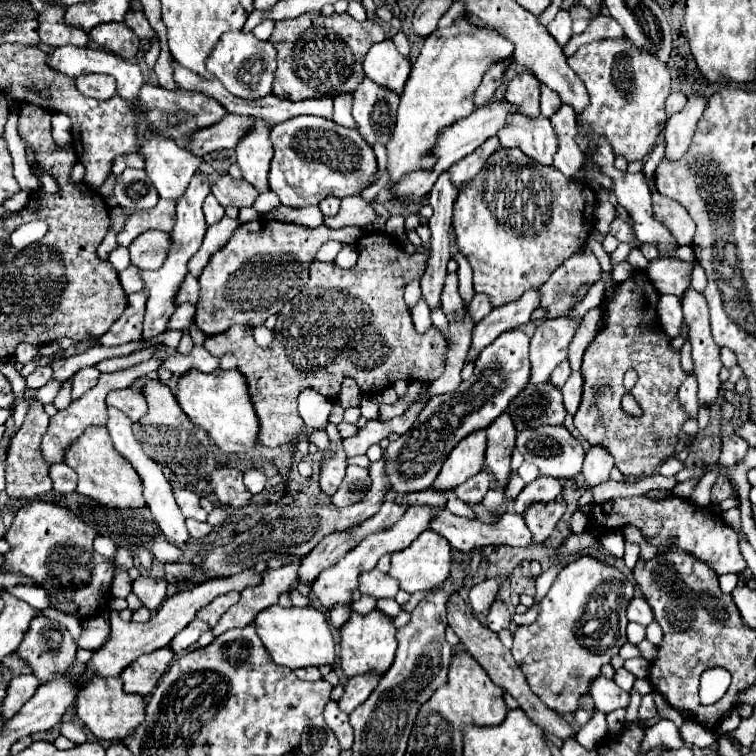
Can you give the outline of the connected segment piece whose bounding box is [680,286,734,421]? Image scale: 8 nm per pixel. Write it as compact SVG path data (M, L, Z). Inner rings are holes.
M688 286L686 292L682 294L680 302L682 302L682 310L684 310L684 322L686 322L686 326L688 326L688 338L690 338L690 344L692 344L694 374L696 374L696 378L698 378L698 400L700 400L700 404L718 404L721 406L722 419L731 421L734 415L732 404L718 398L718 388L720 388L718 372L720 372L720 368L722 368L722 362L720 362L720 348L716 346L716 342L712 340L712 334L710 334L706 298L704 298L704 294L700 294L700 292L696 292L692 286Z

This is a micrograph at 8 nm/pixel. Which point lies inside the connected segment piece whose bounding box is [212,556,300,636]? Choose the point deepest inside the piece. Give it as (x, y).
(254, 599)

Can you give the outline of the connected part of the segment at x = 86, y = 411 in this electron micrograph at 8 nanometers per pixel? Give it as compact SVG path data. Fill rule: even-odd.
M150 358L150 360L146 360L146 362L138 364L138 366L132 366L128 370L120 370L120 372L112 372L112 374L102 374L100 380L98 380L98 386L88 390L82 398L72 400L72 404L66 410L56 412L56 416L50 418L46 434L42 436L42 458L46 458L46 464L60 464L60 462L64 462L66 450L70 448L70 444L76 438L80 438L86 432L86 428L90 428L90 426L104 426L106 424L108 408L104 406L104 400L106 400L108 392L120 390L120 388L128 388L138 376L146 376L150 372L156 372L158 368L160 368L160 362L156 358Z

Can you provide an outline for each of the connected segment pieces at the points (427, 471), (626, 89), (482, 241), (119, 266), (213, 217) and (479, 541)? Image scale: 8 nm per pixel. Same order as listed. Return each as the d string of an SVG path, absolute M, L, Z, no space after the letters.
M518 328L500 334L496 342L482 350L474 364L474 374L458 386L458 392L432 398L418 414L414 426L398 440L390 442L384 450L388 462L386 476L396 492L418 492L430 488L452 448L470 432L486 428L496 420L508 408L510 400L526 388L530 376L528 342L530 338Z
M606 38L580 46L566 62L588 88L590 104L578 114L578 124L584 134L576 134L576 144L584 154L596 154L598 142L606 138L614 156L624 156L628 162L644 160L656 146L666 114L664 100L670 94L670 70L658 62L654 54L640 54L628 38Z
M500 148L500 150L496 150L496 152L486 160L486 166L480 170L480 174L476 174L476 178L472 178L470 182L464 182L464 184L460 186L458 198L456 198L456 202L454 202L452 230L454 230L454 234L456 234L458 252L462 252L462 254L468 258L470 266L472 266L472 272L474 272L474 290L476 290L478 294L486 294L494 306L504 306L504 304L508 304L508 302L512 302L512 300L518 300L528 288L540 286L542 282L546 282L546 278L550 278L550 274L552 274L566 258L570 258L572 254L576 254L576 252L584 246L584 242L586 242L586 238L588 238L588 234L590 234L590 230L592 230L592 226L594 226L594 204L596 204L594 190L592 190L590 186L586 186L584 182L574 182L574 180L570 180L568 176L560 174L556 168L552 168L552 166L542 166L542 164L534 162L532 158L526 158L526 154L522 154L522 150L518 150L518 148Z
M116 246L112 252L110 252L110 258L108 258L110 262L112 262L112 266L118 270L118 272L122 272L124 268L128 268L128 264L130 264L130 256L128 256L128 248L122 248L122 246Z
M208 194L208 198L204 200L204 216L208 224L216 224L224 218L224 208L216 202L216 198L212 194Z
M442 510L438 518L432 520L430 528L434 532L438 532L440 536L444 536L452 548L456 550L462 550L462 552L468 552L468 550L474 550L474 548L486 548L490 544L510 544L510 546L530 546L534 540L532 540L532 534L524 522L524 518L520 514L514 514L514 512L506 512L498 524L484 524L480 520L470 520L470 518L460 518L460 516L454 516L450 514L448 510Z

